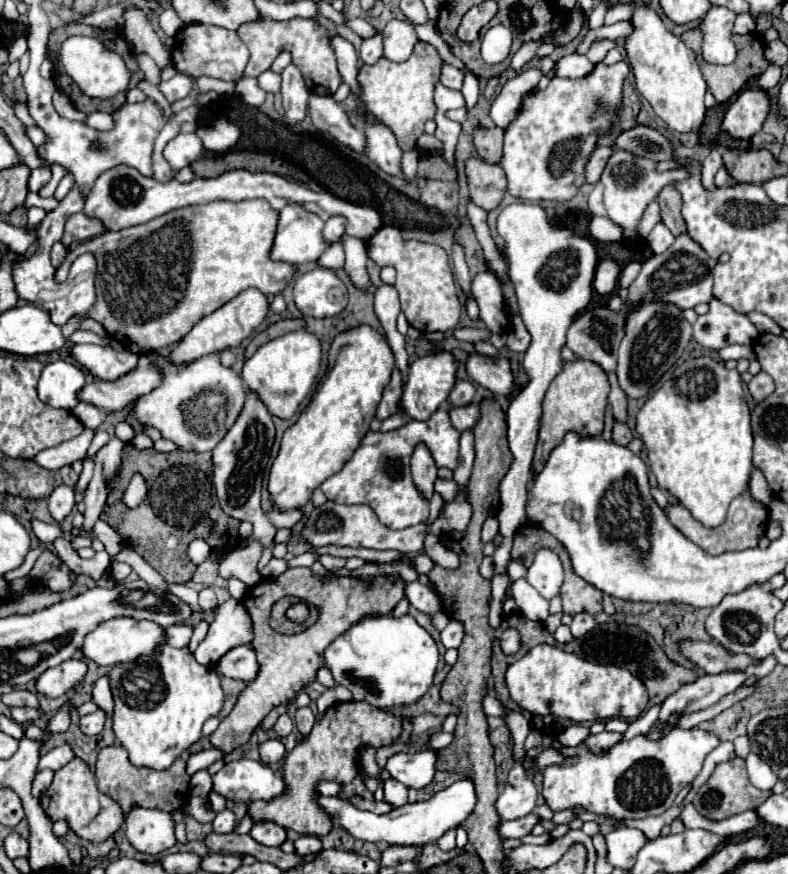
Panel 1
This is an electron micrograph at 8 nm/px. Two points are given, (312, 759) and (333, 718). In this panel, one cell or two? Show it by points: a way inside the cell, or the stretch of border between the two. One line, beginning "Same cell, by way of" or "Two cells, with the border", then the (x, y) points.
Same cell, by way of (314, 759), (325, 721)

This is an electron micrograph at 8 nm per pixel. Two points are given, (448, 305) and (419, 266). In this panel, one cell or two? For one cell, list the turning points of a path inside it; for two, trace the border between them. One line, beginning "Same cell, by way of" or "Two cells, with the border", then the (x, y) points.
Same cell, by way of (431, 286)

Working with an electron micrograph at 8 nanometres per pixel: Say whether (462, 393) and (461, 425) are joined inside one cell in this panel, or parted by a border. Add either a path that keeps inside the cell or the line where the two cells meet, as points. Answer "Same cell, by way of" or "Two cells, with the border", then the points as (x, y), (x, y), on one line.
Two cells, with the border (449, 410), (455, 409), (456, 407), (466, 407), (466, 405), (471, 405), (475, 400), (478, 399)

